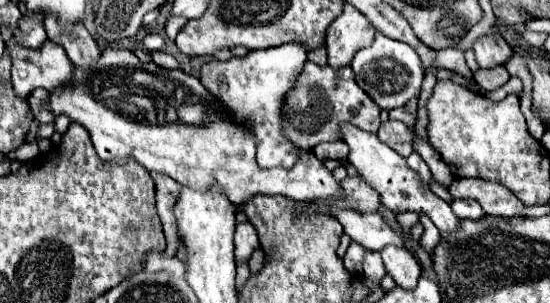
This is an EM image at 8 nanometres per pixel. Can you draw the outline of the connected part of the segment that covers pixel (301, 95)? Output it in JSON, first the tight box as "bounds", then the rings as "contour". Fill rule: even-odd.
{"bounds":[284,62,380,150],"contour":[[[306,62],[296,88],[288,92],[284,102],[286,114],[284,118],[284,130],[286,136],[300,146],[302,150],[312,150],[320,142],[332,142],[326,138],[340,138],[340,124],[348,122],[368,132],[378,132],[380,126],[380,108],[364,90],[356,84],[352,68],[344,66],[340,70],[332,70],[330,66],[316,66],[312,62]]]}

